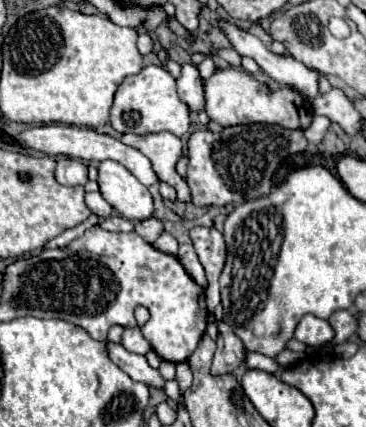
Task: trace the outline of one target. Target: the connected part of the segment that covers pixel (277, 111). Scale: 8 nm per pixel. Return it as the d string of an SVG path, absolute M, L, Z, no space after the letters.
M225 68L215 72L211 78L203 80L205 88L205 112L209 120L219 122L221 126L237 126L237 124L279 124L283 128L299 128L305 130L313 118L311 104L291 88L281 88L269 94L251 74L239 68Z

